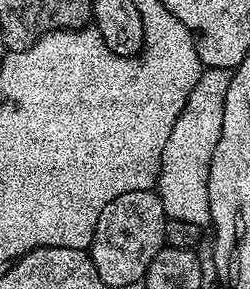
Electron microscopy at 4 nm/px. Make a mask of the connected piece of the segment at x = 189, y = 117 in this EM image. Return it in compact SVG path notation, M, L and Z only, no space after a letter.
M210 67L201 70L198 85L190 89L190 97L170 129L166 149L162 149L162 165L154 188L162 201L162 209L169 219L186 221L201 229L212 221L208 182L210 181L210 161L214 149L218 149L218 137L222 137L222 113L226 105L226 89L230 89L232 71L227 67Z

